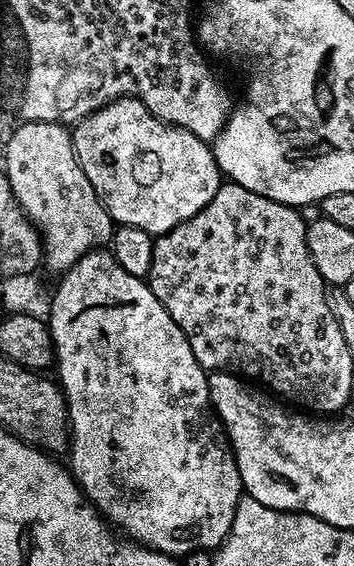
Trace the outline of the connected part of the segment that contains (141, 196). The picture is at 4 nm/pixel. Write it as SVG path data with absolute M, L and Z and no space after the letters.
M135 96L109 101L104 108L98 108L80 121L71 135L83 174L87 174L95 194L118 225L139 226L139 230L147 230L155 238L162 236L179 226L179 222L199 214L199 210L203 210L203 206L207 206L221 189L223 173L217 166L212 147L183 128L165 124Z

